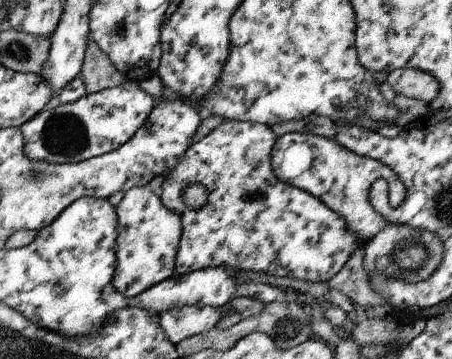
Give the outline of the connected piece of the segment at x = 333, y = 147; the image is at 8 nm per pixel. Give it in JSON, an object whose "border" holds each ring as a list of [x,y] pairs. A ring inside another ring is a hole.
{"border":[[[290,132],[280,137],[276,141],[271,151],[270,160],[273,172],[279,180],[288,185],[296,186],[307,193],[311,193],[331,210],[339,213],[347,221],[347,226],[357,233],[365,242],[372,239],[378,232],[386,227],[386,218],[377,213],[369,201],[369,188],[375,180],[385,178],[390,189],[390,205],[397,208],[402,204],[406,195],[405,185],[399,180],[397,173],[390,170],[380,160],[374,160],[368,156],[361,156],[351,152],[348,148],[340,145],[335,139],[328,139],[321,135],[309,133]],[[307,143],[307,148],[311,150],[311,166],[294,179],[289,178],[281,170],[281,162],[285,152],[295,146],[295,144]]]}

